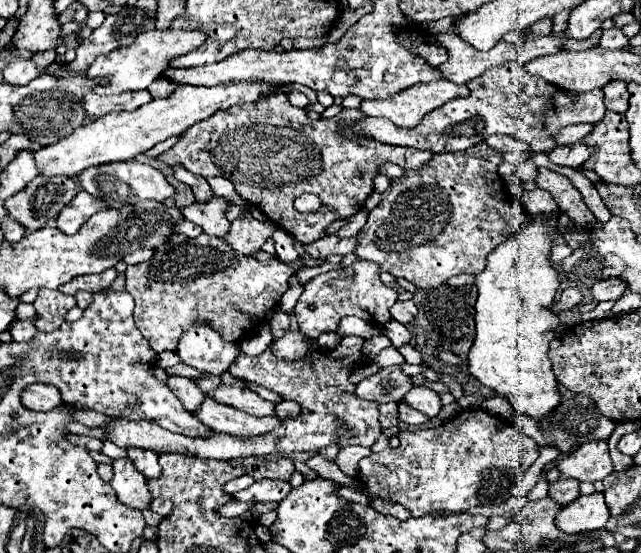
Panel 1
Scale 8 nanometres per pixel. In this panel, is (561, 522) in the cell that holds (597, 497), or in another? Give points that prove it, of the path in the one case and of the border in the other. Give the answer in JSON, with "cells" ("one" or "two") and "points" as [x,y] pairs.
{"cells":"one","points":[[579,513]]}

